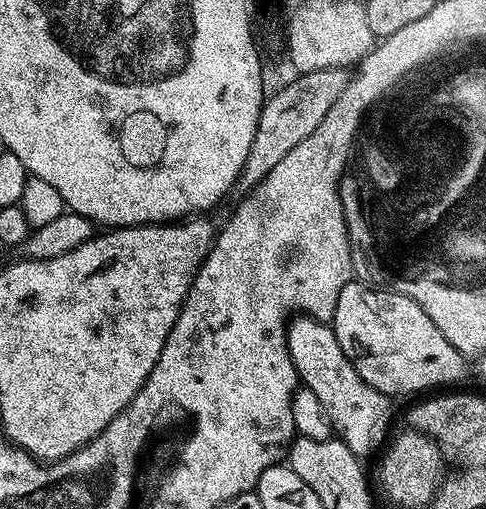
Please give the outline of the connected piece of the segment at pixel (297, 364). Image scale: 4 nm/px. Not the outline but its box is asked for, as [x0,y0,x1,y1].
[286,315,393,459]

